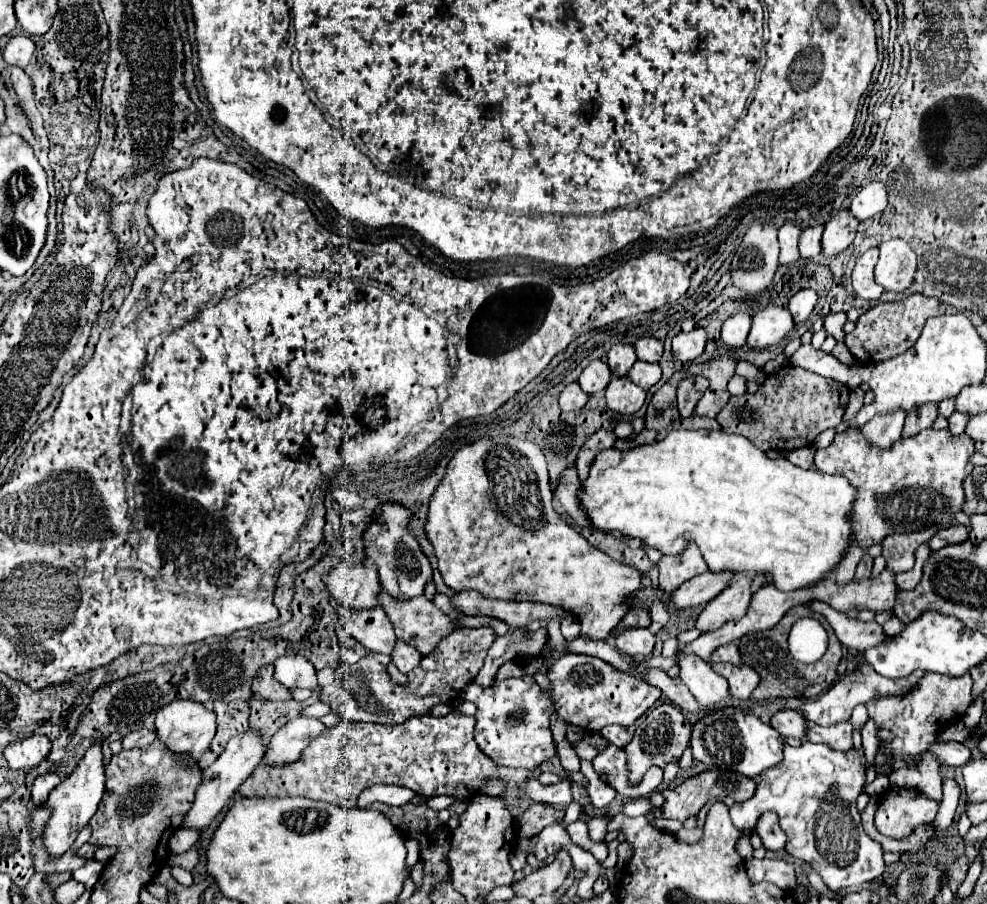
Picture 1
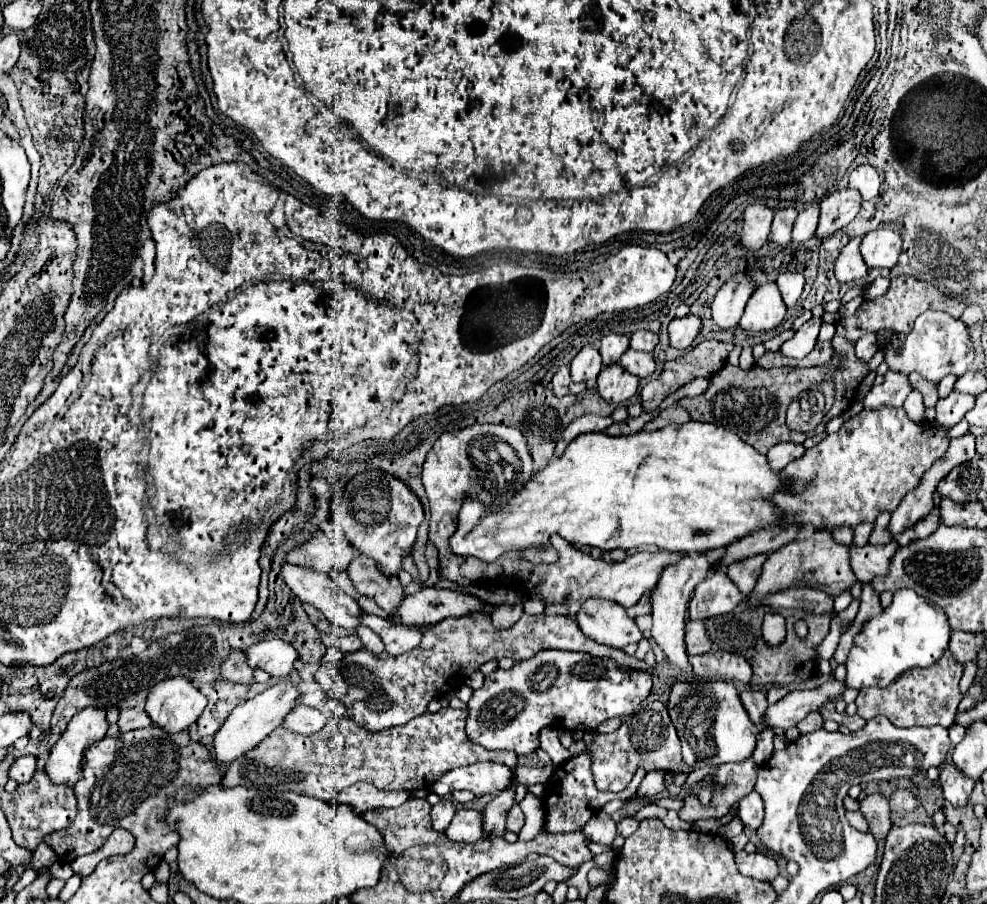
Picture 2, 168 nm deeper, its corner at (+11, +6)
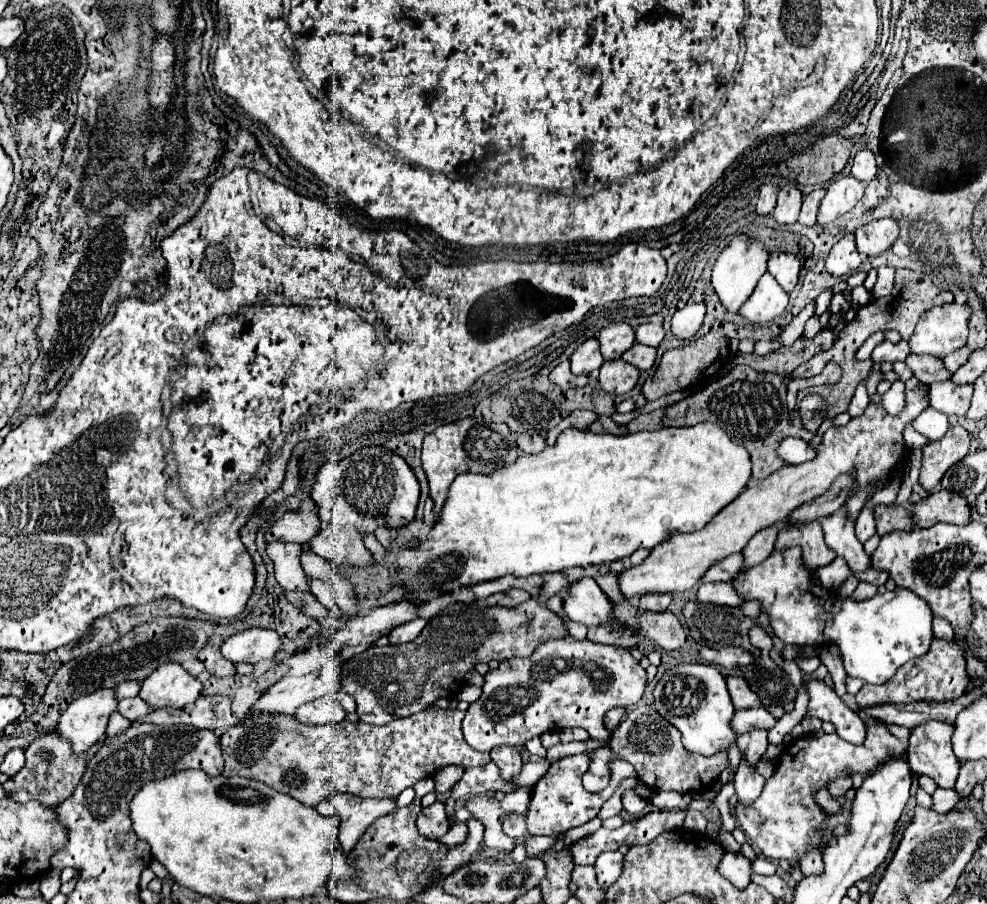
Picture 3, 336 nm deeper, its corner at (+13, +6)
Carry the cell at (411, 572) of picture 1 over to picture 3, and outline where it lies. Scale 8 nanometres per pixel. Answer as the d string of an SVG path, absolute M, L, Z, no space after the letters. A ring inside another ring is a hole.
M361 448L339 464L325 464L311 490L319 506L319 518L331 528L353 526L359 534L373 534L377 528L405 528L415 520L419 482L399 456L385 448Z

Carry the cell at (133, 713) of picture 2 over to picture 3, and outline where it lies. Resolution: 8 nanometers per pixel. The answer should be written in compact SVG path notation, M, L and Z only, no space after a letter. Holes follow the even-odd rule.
M139 696L119 700L117 710L119 710L129 722L135 722L135 720L139 720L139 718L143 718L143 716L147 716L147 714L151 712L151 708L147 708L147 704L145 704Z

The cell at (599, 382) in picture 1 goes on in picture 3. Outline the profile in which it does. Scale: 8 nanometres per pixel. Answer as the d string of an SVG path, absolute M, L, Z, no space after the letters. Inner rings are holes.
M595 338L583 342L573 354L571 354L571 372L573 374L591 374L593 370L601 368L603 356L599 352L599 342Z

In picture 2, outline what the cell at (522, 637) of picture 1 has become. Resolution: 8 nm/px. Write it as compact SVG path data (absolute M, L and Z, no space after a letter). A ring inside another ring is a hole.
M499 604L491 612L491 620L495 628L509 628L521 618L521 614L523 614L523 604L515 604L515 606Z

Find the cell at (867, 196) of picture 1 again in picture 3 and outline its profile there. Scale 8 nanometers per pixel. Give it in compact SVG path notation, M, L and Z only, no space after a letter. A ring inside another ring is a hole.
M867 148L857 152L851 162L851 176L855 176L859 182L867 184L875 178L875 174L877 174L877 164L875 164L873 152Z

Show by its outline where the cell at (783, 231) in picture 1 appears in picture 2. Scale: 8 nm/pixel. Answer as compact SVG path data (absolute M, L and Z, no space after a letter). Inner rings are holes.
M779 208L775 212L775 218L773 218L773 226L771 226L771 240L785 246L791 242L791 228L793 228L793 222L797 218L797 210L795 208Z

